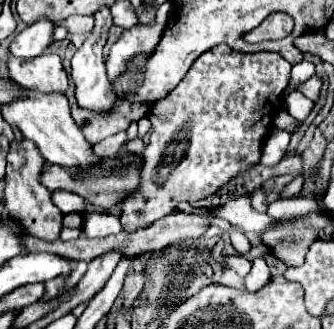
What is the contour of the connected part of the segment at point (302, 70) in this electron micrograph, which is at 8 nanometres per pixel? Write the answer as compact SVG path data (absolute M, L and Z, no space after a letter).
M303 59L300 63L294 65L291 70L290 84L286 88L286 94L298 88L298 86L308 80L315 74L315 65Z

